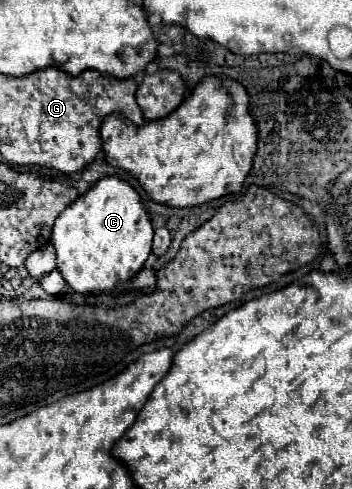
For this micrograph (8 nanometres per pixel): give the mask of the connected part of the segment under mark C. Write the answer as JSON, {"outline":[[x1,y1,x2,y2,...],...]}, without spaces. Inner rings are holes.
{"outline":[[112,174,98,180,86,194,78,196,70,206,66,206,60,212,60,216,52,226,50,242,56,248,58,270,62,272,66,282,76,292,86,294,94,290,110,290,116,284,134,278,150,254,152,234,154,234,154,228,148,218,148,210,144,208,142,196,136,192,136,188,128,180,120,178,118,174]]}

